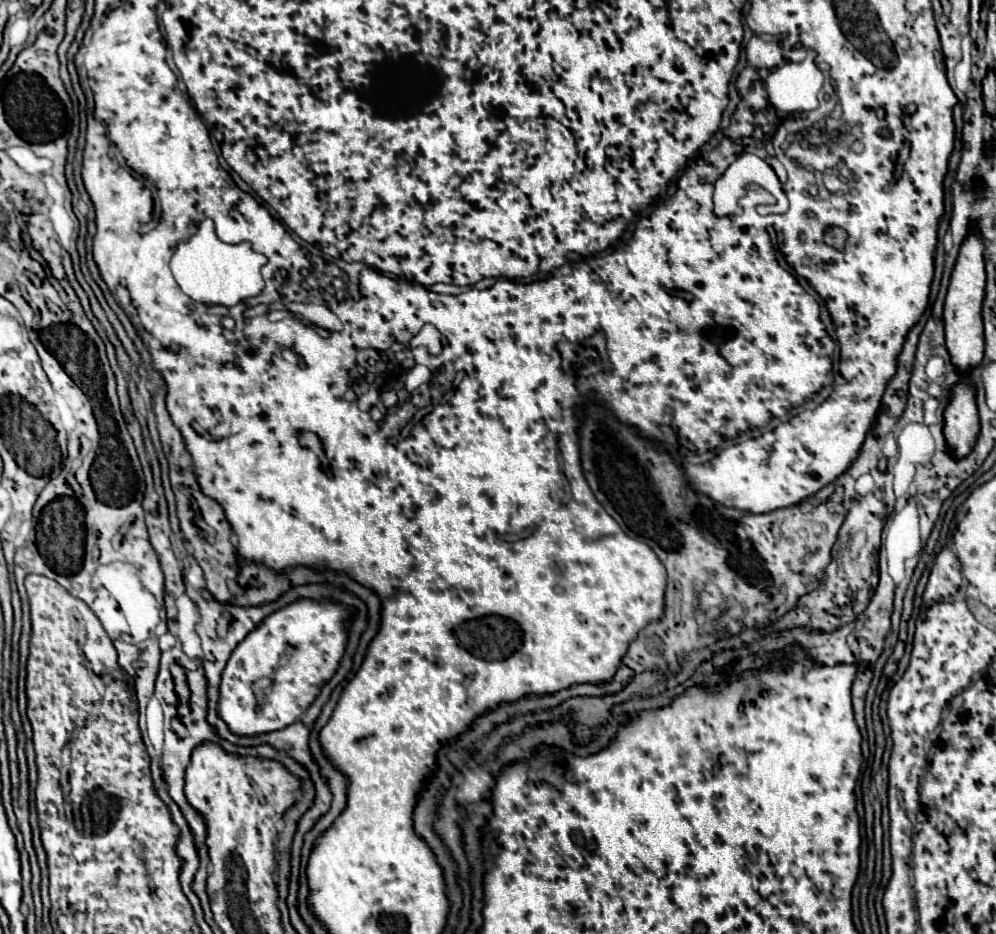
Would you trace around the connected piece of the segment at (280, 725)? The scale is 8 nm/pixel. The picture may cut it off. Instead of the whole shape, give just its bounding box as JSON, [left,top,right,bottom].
[218,599,348,737]

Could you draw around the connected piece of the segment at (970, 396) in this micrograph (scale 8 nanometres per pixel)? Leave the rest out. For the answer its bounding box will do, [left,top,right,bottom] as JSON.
[944,383,978,457]

